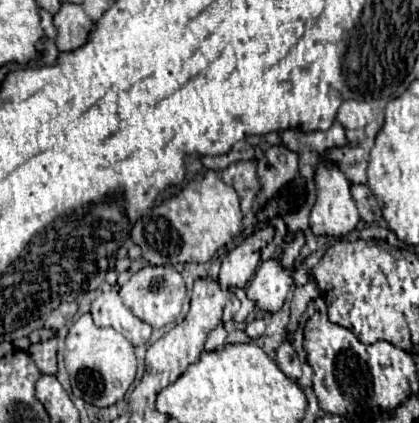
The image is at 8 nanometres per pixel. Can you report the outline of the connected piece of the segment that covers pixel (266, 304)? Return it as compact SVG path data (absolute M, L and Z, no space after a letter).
M270 258L270 260L262 262L256 270L254 280L246 288L248 298L254 300L256 306L262 308L264 312L272 314L272 312L280 310L290 286L294 284L292 272L294 272L294 268L292 270L284 268L278 258Z

